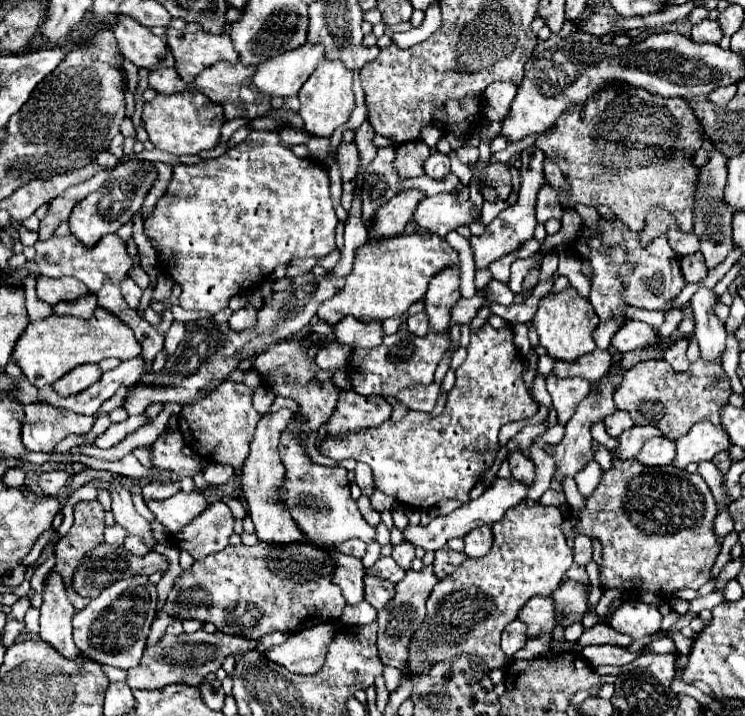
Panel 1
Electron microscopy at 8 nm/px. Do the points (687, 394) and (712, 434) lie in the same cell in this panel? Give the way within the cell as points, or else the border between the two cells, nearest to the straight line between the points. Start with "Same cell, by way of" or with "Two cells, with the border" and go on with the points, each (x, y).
Two cells, with the border (675, 442), (676, 439), (686, 435), (698, 421), (708, 420), (716, 425), (721, 424)

